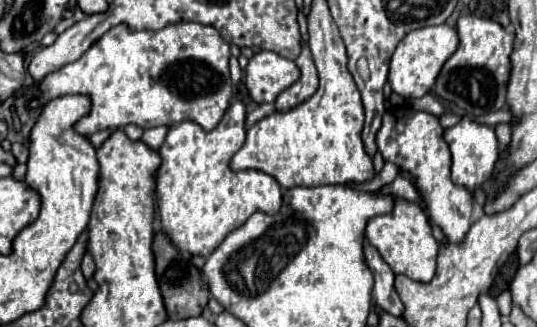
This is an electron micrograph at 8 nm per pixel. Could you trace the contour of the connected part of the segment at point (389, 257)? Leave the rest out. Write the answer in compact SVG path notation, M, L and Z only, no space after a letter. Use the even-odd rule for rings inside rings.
M394 197L394 207L390 213L376 215L368 221L366 239L380 251L382 259L392 267L394 273L408 275L414 281L430 281L434 277L438 241L434 239L428 217L418 203Z

